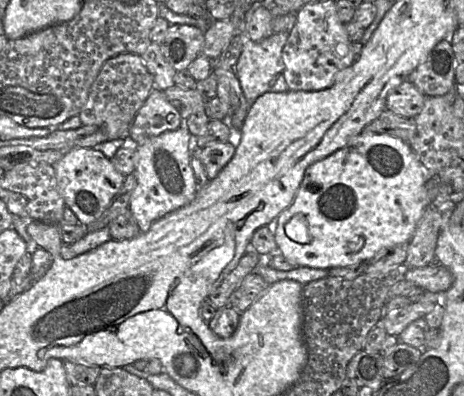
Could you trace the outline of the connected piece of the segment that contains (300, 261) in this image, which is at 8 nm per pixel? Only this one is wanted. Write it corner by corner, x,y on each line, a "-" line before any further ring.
362,131
351,137
343,147
306,168
293,202
288,208
281,212
273,222
273,234
278,251
293,266
329,270
335,267
361,264
371,259
382,249
404,243
408,244
413,236
416,225
425,210
424,186
432,175
437,174
429,173
408,143
402,141
400,138
390,135

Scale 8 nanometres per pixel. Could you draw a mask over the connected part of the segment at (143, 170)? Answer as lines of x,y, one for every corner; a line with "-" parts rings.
186,119
176,130
166,131
137,145
135,152
136,187
134,188
129,209
142,232
165,215
191,203
198,194
194,172
190,162
190,135

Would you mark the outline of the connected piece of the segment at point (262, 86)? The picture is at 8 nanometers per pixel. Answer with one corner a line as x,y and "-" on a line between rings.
245,30
241,32
243,48
238,62
233,67
242,87
244,96
249,105
266,92
286,92
288,86
284,78
284,62
282,59
282,50
288,40
290,31
283,30
279,33
273,33
266,39
254,42

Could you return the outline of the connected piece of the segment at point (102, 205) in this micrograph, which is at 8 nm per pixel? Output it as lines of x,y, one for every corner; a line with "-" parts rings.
94,147
73,149
55,162
53,167
60,195
84,225
93,224
103,214
121,189
125,178
114,167
111,159

